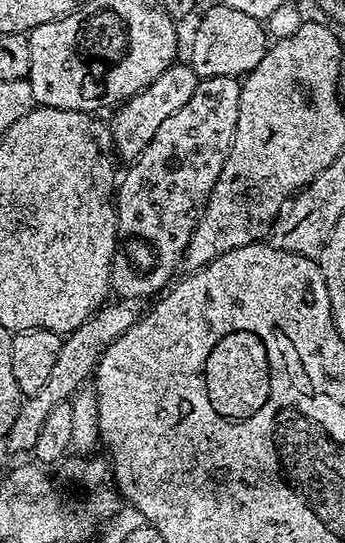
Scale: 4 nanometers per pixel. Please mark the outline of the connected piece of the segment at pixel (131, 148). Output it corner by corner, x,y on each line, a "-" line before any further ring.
176,61
169,69
165,69
165,73
161,73
161,77
157,77
157,81
153,81
144,91
139,91
122,104
111,119
111,139
115,142
116,151
114,154
120,160
138,159
141,152
149,145
149,141
153,141
153,133
161,129
165,117
173,117
173,113
177,113
177,109
181,109
181,105
185,105
185,101
193,97
199,81
199,74
191,68
190,62

